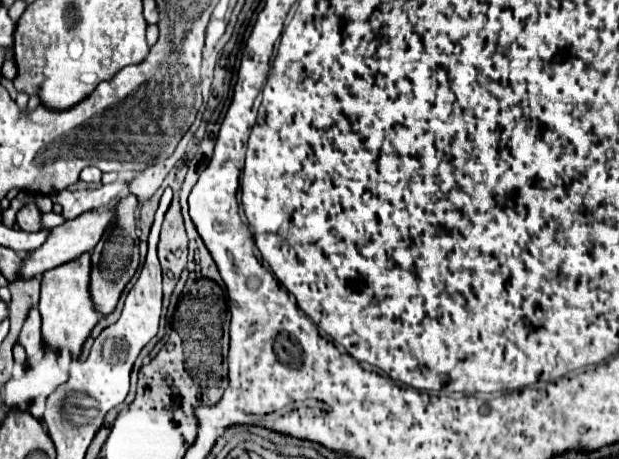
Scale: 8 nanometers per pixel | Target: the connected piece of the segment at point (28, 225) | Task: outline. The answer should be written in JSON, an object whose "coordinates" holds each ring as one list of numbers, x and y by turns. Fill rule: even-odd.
{"coordinates":[[27,203,19,213,17,213,17,225,23,229,23,231,41,231,45,229,43,223,41,223,41,211,35,203]]}

